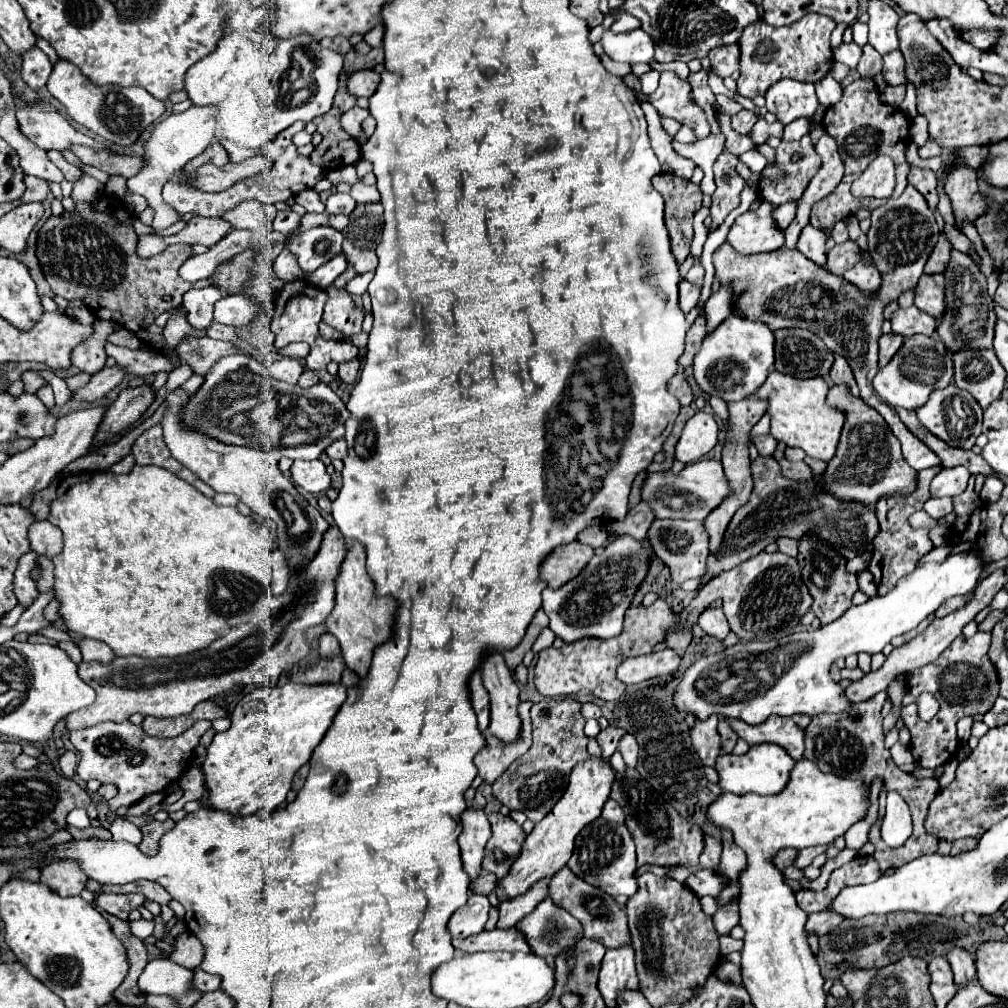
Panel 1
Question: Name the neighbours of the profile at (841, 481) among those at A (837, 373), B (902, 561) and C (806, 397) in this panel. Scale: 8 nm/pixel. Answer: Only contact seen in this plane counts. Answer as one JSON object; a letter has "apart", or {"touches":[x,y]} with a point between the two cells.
{"A":{"touches":[846,387]},"B":{"touches":[900,495]},"C":{"touches":[842,424]}}

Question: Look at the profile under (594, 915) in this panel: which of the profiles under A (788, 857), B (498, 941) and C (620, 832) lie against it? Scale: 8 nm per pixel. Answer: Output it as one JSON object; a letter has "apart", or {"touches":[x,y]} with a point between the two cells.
{"A":"apart","B":"apart","C":{"touches":[589,883]}}

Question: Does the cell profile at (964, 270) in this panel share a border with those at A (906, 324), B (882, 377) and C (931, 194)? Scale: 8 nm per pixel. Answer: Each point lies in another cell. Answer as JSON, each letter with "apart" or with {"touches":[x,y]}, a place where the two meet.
{"A":{"touches":[935,327]},"B":{"touches":[943,344]},"C":"apart"}

